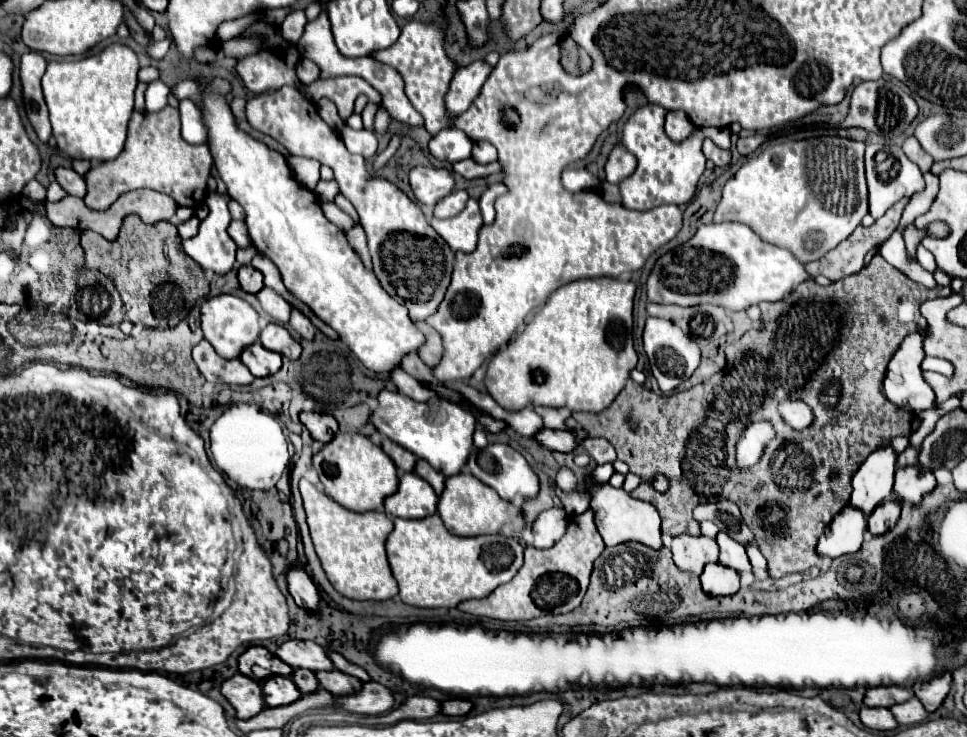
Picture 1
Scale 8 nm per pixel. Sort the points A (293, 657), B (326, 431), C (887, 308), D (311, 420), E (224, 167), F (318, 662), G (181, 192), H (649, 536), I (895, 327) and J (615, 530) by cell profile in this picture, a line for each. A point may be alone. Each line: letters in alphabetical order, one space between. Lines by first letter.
A F
B D
C I
E
G
H J

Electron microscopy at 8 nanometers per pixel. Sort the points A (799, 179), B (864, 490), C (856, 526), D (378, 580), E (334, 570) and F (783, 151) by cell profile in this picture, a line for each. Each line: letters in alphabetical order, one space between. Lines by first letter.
A F
B
C
D E

